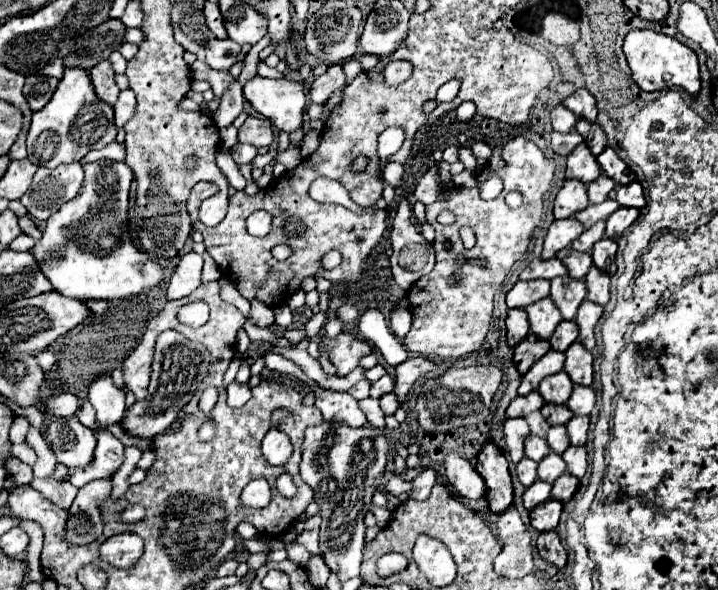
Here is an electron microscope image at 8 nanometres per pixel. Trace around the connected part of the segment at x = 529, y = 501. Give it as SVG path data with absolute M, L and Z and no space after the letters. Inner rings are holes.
M536 480L530 488L526 488L524 492L524 508L526 510L534 510L538 504L546 502L550 498L550 490L552 490L552 484L548 482L542 482L542 480Z

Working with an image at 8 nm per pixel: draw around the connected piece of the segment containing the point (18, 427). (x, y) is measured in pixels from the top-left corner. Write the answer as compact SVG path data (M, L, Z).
M16 416L14 422L12 422L12 428L10 428L10 442L12 442L12 444L22 444L22 442L26 442L28 428L30 428L28 418Z

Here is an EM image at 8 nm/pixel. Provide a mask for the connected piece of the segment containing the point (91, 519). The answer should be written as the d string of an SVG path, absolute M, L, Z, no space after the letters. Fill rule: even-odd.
M112 478L92 480L84 484L70 510L66 522L66 542L70 544L88 544L102 534L104 522L100 514L100 502L106 500L112 492Z

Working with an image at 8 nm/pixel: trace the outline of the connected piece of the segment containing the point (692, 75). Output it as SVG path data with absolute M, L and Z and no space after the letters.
M634 30L624 40L624 54L628 66L632 68L632 80L644 92L660 92L674 86L684 88L692 98L700 94L700 74L698 74L698 58L692 48L678 42L672 36L654 32L654 30Z

